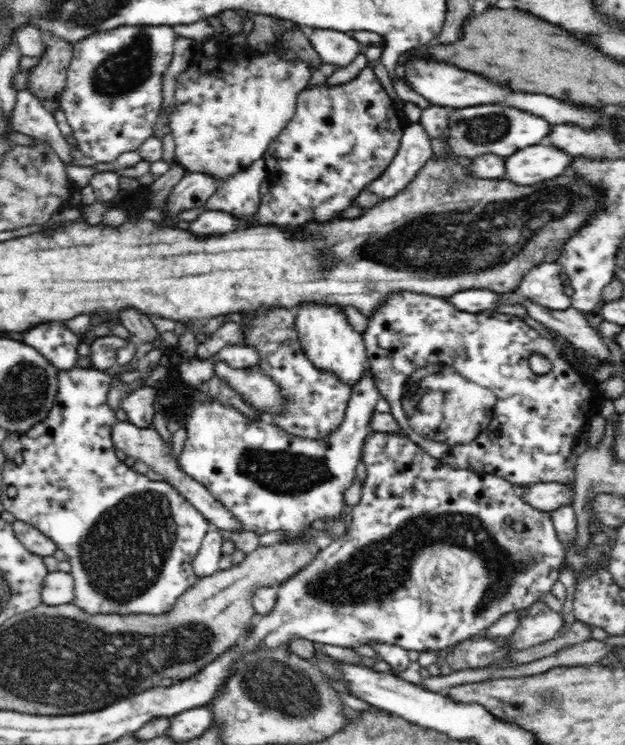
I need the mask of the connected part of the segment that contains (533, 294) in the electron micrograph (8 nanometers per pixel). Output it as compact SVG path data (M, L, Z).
M543 262L524 275L519 288L523 296L532 302L560 311L572 307L571 296L564 293L566 283L562 266L557 262Z

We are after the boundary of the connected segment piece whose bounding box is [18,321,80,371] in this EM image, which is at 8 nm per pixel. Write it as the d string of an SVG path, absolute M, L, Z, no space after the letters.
M44 322L26 330L18 340L37 348L60 371L78 367L78 337L63 322Z

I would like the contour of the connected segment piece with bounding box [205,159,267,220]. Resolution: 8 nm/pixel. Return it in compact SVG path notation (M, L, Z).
M258 159L257 162L248 166L243 172L222 181L217 191L206 201L206 208L222 210L236 218L241 218L241 220L254 218L259 211L261 203L260 184L267 177L266 168L263 160Z

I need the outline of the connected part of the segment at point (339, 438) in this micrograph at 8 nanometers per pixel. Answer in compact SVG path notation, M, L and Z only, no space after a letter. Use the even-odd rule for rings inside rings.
M369 368L351 389L343 421L325 439L296 437L272 425L264 417L250 420L238 409L222 405L216 399L202 399L184 418L187 437L179 457L179 466L196 482L204 485L215 500L234 515L244 531L256 532L260 536L282 530L286 532L288 541L315 538L317 533L311 529L314 522L322 520L330 527L343 512L344 492L356 477L355 468L361 460L361 450L370 432L370 417L375 411L376 402L381 399Z

